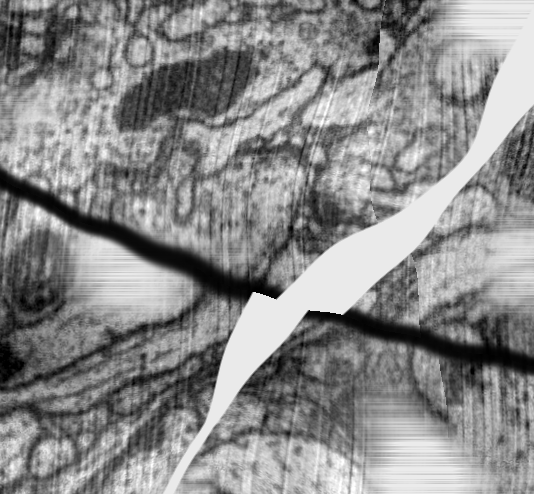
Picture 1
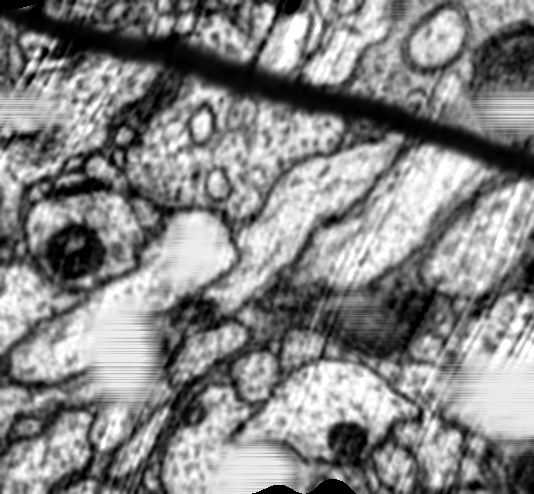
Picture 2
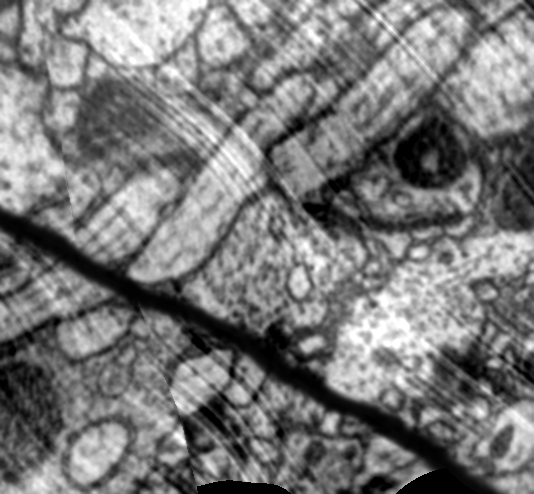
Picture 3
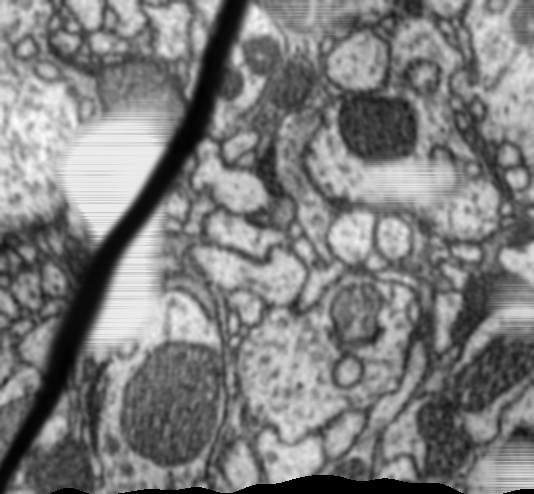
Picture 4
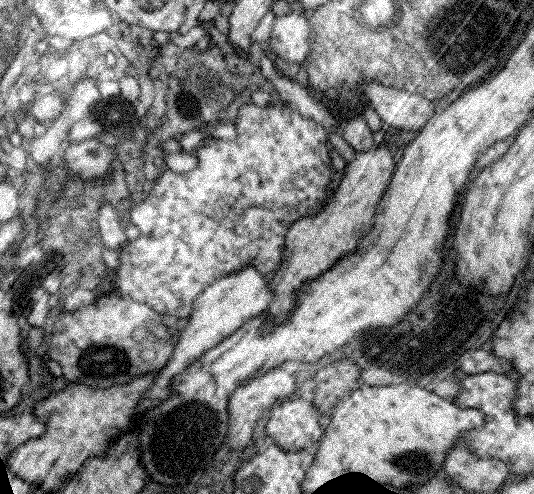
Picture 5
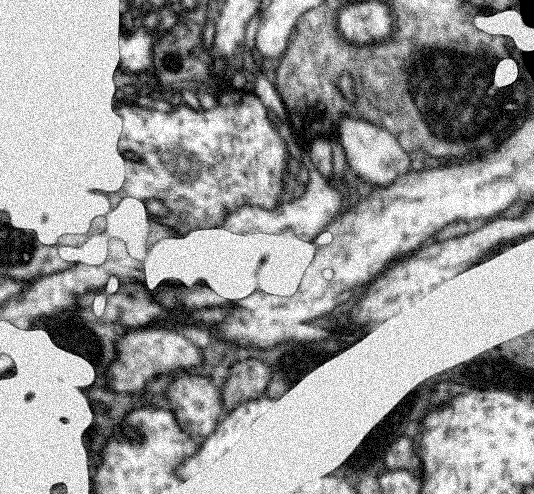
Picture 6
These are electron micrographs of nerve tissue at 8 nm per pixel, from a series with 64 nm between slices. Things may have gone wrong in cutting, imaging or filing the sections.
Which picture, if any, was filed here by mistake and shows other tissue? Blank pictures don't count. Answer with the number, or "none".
4

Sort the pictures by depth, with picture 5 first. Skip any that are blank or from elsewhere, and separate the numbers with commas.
5, 6, 2, 3, 1

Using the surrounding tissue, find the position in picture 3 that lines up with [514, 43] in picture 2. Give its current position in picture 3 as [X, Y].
[16, 458]

